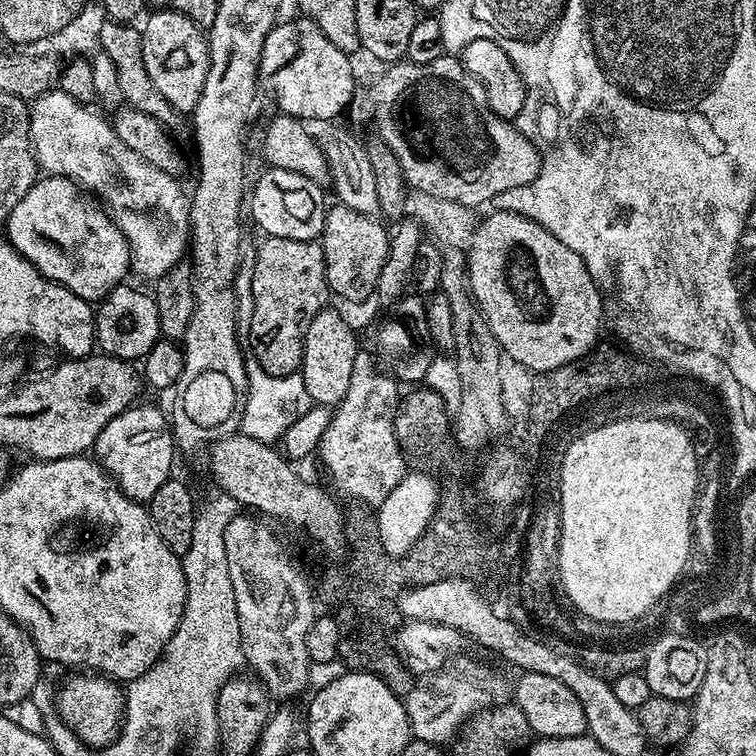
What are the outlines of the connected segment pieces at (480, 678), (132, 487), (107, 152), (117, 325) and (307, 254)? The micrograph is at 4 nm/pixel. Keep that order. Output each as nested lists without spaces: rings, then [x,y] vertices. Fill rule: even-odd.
[[[468,660],[449,663],[442,669],[421,673],[414,689],[404,698],[408,725],[415,739],[437,746],[448,743],[460,731],[461,726],[474,713],[497,703],[503,703],[509,695],[510,684],[492,667]]]
[[[137,403],[118,414],[98,434],[94,445],[95,459],[111,474],[120,490],[132,500],[146,502],[157,492],[158,486],[172,475],[174,437],[169,417],[152,404]]]
[[[49,90],[35,97],[30,104],[30,119],[32,151],[36,153],[36,163],[47,175],[64,176],[95,197],[128,239],[128,248],[132,251],[131,271],[148,280],[156,280],[166,275],[183,256],[185,259],[189,251],[192,234],[188,213],[189,193],[186,188],[184,192],[177,177],[166,174],[158,166],[152,166],[146,162],[146,158],[138,158],[138,154],[134,154],[134,150],[130,150],[130,146],[124,145],[122,138],[114,134],[111,123],[90,109],[87,103],[80,103],[61,90]]]
[[[131,283],[119,284],[108,296],[99,301],[96,314],[96,343],[105,356],[113,356],[129,362],[143,361],[144,356],[161,340],[159,324],[159,306],[155,299],[147,296],[140,288],[131,288]]]
[[[264,236],[256,248],[256,261],[252,264],[252,348],[258,362],[270,374],[288,376],[300,372],[304,363],[304,339],[310,322],[329,303],[330,289],[324,261],[324,245],[311,240]]]

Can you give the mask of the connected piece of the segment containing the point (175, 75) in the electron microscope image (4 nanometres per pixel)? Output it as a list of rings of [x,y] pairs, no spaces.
[[[156,10],[142,24],[142,62],[150,82],[162,93],[162,98],[176,108],[177,113],[191,114],[202,98],[202,86],[206,86],[206,70],[210,70],[207,35],[193,20],[177,12]]]

